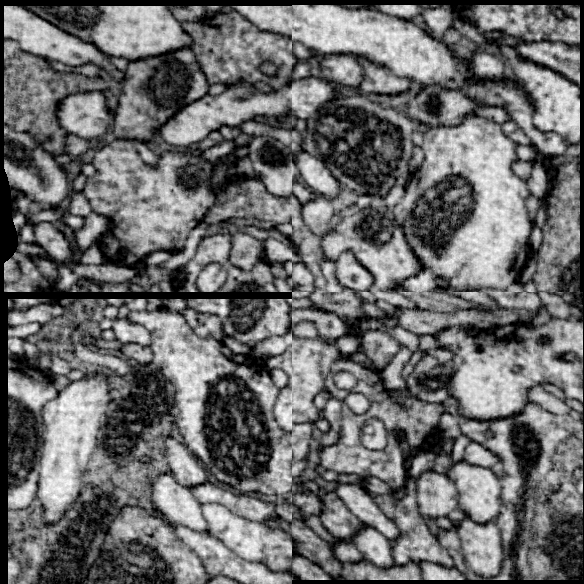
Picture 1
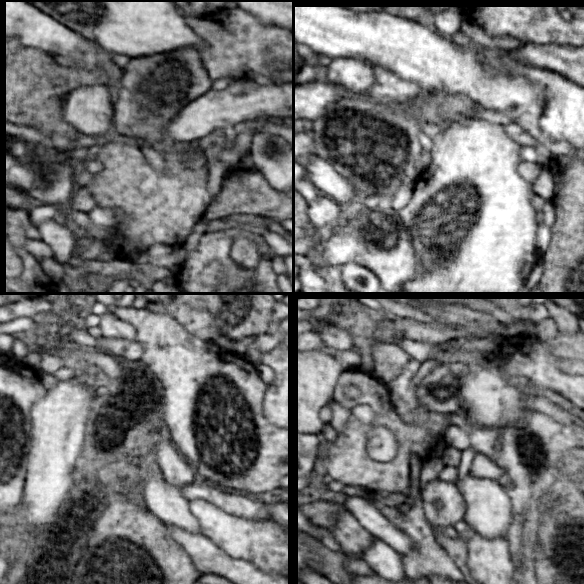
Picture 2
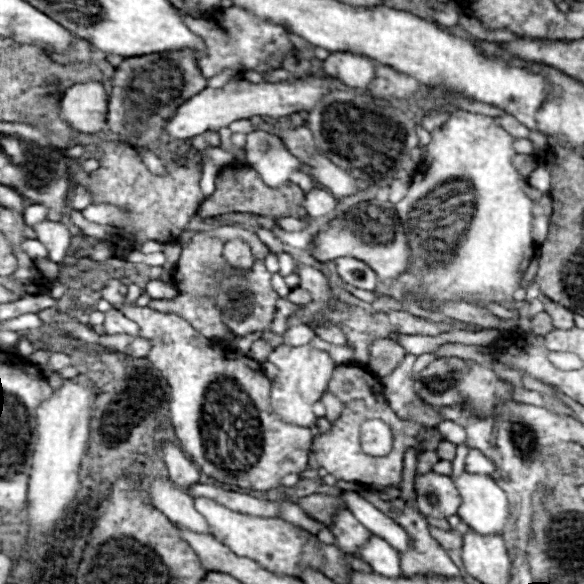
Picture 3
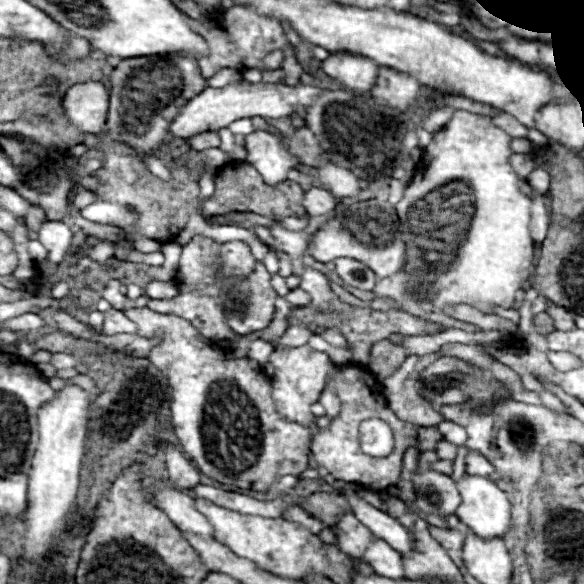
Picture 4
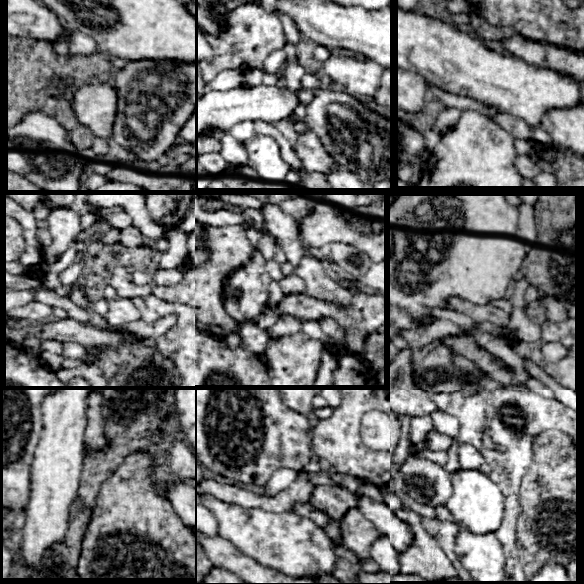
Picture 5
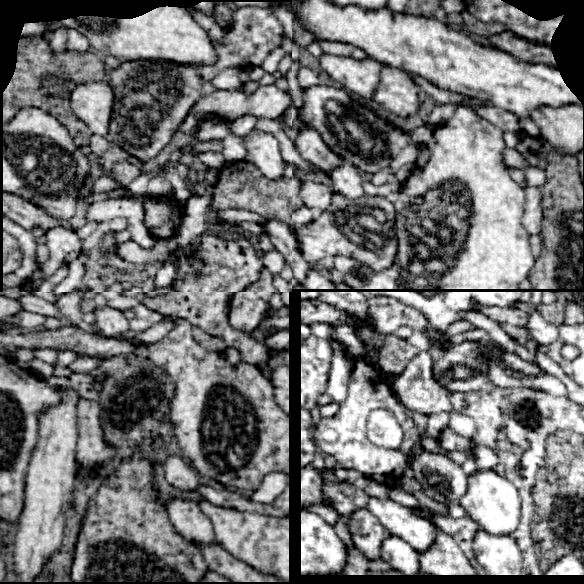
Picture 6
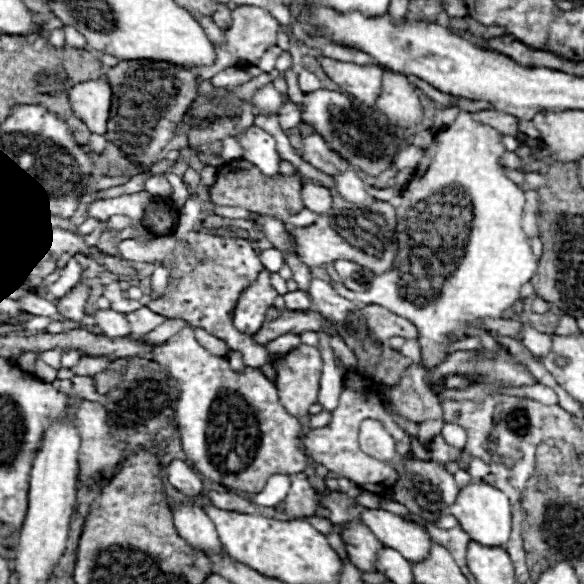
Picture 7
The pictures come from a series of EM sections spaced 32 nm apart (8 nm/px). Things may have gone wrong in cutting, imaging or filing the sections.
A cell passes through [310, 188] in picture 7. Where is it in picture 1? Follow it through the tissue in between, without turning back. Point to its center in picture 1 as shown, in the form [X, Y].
[317, 214]

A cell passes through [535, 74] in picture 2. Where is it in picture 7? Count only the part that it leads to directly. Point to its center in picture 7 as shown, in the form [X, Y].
[570, 136]

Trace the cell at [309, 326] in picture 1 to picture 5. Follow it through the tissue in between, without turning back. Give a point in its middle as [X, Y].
[287, 326]

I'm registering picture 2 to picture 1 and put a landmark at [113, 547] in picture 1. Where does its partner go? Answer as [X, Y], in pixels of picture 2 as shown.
[101, 544]

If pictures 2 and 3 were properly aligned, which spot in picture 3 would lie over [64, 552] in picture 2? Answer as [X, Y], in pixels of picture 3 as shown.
[69, 549]

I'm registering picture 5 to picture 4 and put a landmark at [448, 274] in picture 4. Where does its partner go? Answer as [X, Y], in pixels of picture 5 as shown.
[440, 263]

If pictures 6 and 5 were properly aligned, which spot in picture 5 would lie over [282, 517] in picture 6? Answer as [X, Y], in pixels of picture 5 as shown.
[288, 513]

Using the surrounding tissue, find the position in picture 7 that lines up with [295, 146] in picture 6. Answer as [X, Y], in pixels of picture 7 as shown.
[296, 150]

